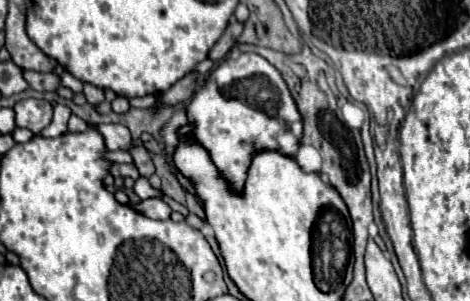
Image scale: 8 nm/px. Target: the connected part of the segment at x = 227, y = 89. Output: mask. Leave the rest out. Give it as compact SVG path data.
M243 52L237 58L221 62L201 86L191 104L187 118L195 126L193 138L209 152L219 172L241 192L251 158L259 150L277 150L287 156L297 154L303 132L301 114L279 70L255 52Z

